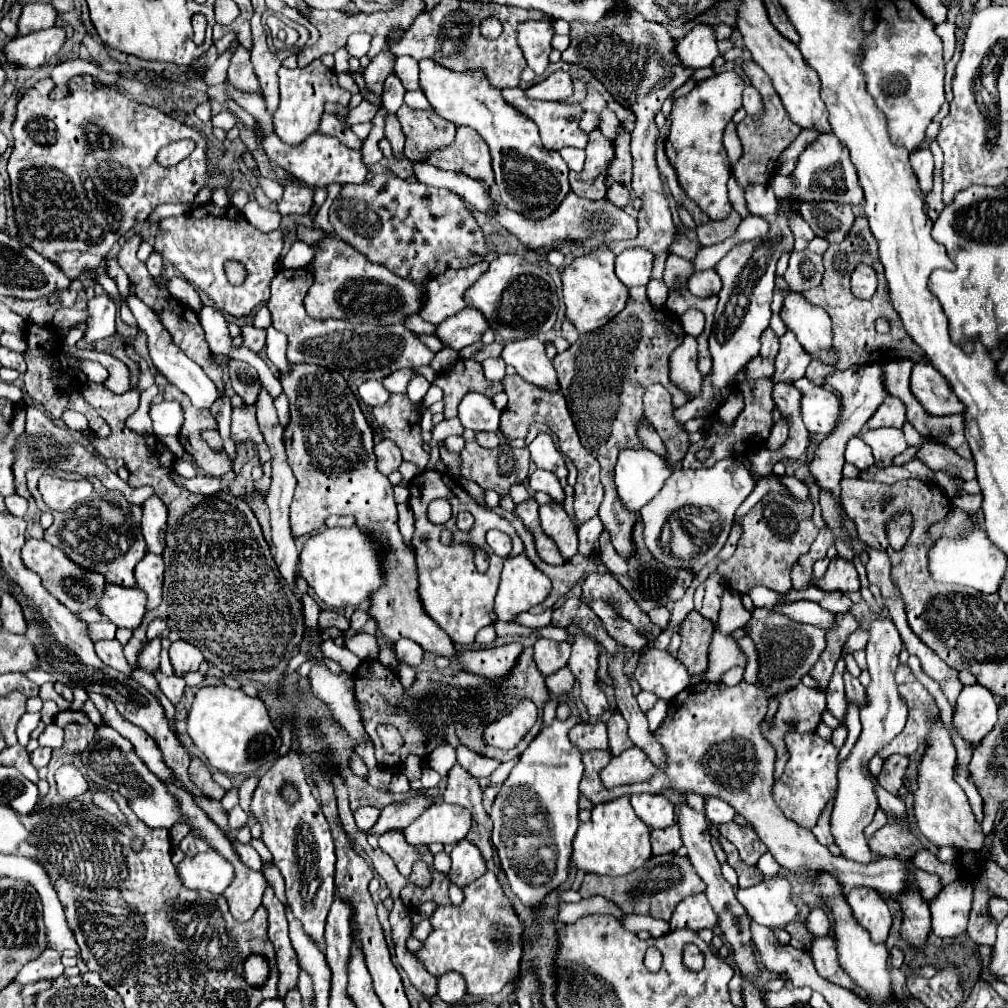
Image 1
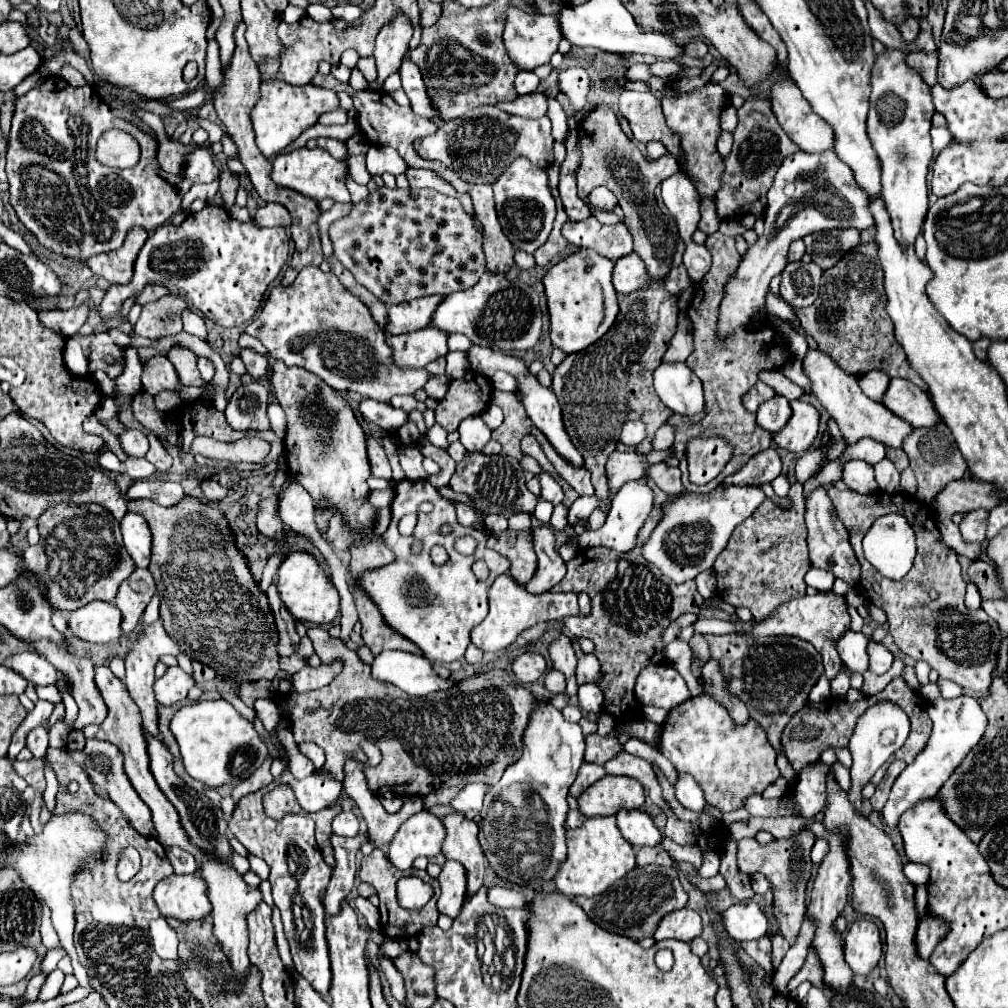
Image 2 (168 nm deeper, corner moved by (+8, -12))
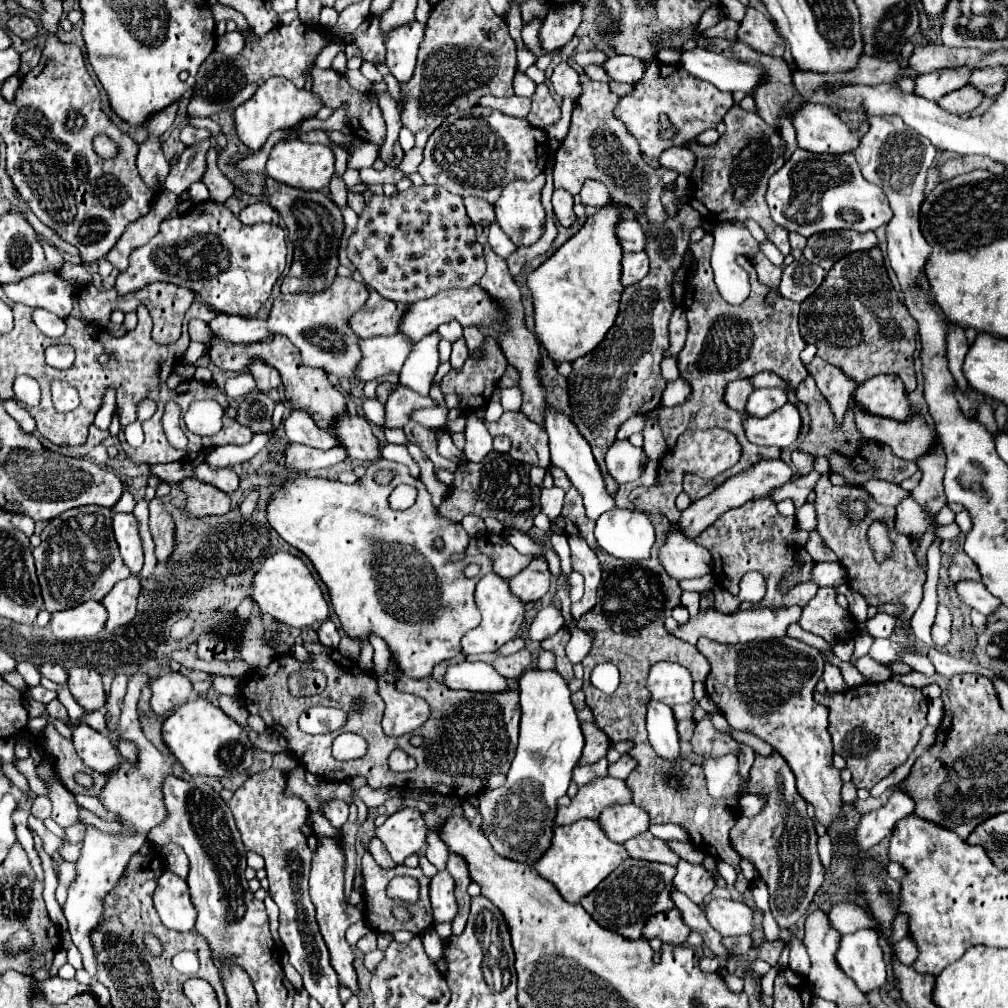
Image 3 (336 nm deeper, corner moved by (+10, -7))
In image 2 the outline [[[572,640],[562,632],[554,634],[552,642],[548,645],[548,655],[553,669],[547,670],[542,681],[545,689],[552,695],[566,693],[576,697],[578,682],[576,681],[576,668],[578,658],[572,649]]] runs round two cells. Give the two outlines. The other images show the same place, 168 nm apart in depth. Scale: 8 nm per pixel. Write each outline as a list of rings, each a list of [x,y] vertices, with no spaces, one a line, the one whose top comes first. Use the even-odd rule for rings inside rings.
[[[562,632],[554,634],[552,642],[548,645],[548,655],[552,667],[565,675],[565,691],[570,697],[576,697],[578,682],[576,681],[576,668],[578,658],[572,649],[572,640]]]
[[[550,669],[545,672],[542,678],[545,689],[552,695],[559,694],[565,691],[565,675],[557,669]]]

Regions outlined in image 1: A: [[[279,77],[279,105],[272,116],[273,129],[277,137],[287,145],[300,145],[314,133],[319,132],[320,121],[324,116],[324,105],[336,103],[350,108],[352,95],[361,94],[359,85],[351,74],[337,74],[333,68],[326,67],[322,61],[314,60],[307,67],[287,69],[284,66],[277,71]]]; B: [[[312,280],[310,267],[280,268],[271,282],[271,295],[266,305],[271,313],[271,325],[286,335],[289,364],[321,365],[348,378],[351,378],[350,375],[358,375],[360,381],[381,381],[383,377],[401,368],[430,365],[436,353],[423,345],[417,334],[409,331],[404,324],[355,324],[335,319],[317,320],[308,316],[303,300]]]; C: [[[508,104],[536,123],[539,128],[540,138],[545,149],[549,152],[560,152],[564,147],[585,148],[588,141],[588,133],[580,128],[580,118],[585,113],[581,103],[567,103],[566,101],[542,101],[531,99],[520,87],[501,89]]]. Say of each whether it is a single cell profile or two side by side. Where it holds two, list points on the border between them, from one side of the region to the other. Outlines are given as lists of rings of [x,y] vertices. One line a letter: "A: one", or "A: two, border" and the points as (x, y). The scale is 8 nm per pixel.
A: two, border (337, 74), (337, 82), (352, 94)
B: one
C: one

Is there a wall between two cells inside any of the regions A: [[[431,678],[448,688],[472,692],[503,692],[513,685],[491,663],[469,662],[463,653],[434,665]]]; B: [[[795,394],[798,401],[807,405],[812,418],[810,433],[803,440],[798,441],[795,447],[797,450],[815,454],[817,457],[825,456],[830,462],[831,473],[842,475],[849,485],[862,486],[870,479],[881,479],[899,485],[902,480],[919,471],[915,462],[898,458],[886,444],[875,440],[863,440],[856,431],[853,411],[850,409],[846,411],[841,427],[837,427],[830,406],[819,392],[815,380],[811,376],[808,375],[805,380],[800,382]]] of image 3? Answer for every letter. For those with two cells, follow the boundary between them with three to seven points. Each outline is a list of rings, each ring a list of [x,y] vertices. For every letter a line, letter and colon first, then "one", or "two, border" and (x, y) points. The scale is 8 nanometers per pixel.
A: two, border (465, 659), (452, 664), (445, 671), (442, 677), (443, 682)
B: one

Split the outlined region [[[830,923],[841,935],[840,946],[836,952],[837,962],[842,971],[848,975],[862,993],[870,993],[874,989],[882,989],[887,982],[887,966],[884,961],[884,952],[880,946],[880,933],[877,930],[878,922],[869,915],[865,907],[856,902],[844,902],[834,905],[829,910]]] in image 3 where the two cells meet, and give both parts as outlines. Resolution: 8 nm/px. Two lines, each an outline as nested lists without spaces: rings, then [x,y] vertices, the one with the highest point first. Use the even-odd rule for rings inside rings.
[[[856,902],[837,904],[829,911],[830,923],[835,930],[840,932],[840,935],[852,934],[852,932],[863,930],[866,927],[877,928],[878,926],[878,922],[869,915],[869,911]]]
[[[875,927],[841,935],[837,962],[862,993],[882,989],[887,982],[887,966],[879,936]]]

